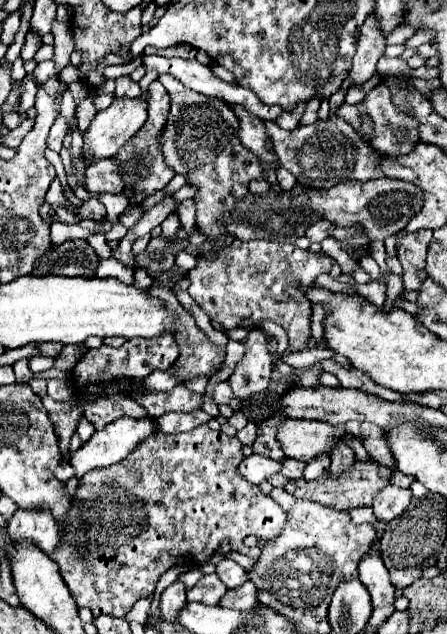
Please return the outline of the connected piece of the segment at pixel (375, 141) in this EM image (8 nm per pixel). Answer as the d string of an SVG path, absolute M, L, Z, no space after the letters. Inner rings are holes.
M378 84L376 88L372 88L360 104L354 104L354 106L342 104L340 110L338 110L338 114L340 114L352 128L354 128L354 126L360 126L360 116L362 116L362 114L368 114L368 116L374 120L374 130L376 130L376 134L372 136L372 142L370 142L370 144L372 144L372 148L374 148L376 152L380 152L380 154L390 154L390 156L408 154L408 152L412 150L412 146L420 140L420 138L418 138L418 122L416 122L412 116L400 114L400 112L396 110L396 106L392 106L390 90L388 90L388 86L384 86L384 84ZM398 130L406 130L406 142L398 142L398 138L396 138L396 132L398 132Z

